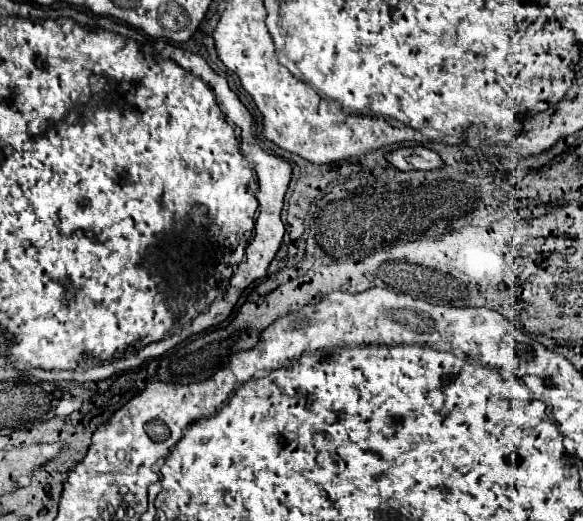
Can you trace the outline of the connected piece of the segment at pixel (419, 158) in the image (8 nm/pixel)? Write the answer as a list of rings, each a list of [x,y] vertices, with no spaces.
[[[424,146],[398,148],[394,152],[388,152],[386,160],[398,170],[434,170],[442,166],[440,156]]]

